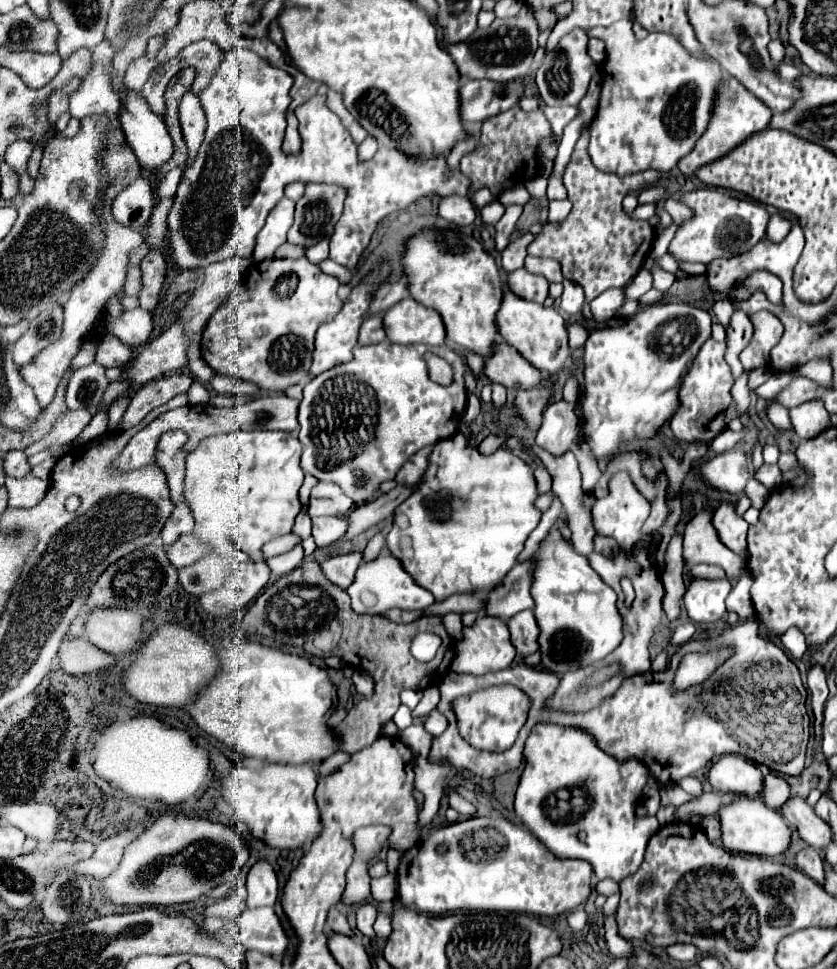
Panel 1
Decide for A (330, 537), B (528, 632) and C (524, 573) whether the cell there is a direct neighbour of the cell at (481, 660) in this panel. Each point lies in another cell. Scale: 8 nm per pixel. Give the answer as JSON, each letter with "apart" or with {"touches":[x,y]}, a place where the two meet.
{"A":"apart","B":{"touches":[510,640]},"C":{"touches":[495,616]}}

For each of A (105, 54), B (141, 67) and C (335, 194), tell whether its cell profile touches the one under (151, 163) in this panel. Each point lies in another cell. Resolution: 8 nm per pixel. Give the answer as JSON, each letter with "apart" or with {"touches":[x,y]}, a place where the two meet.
{"A":{"touches":[121,105]},"B":{"touches":[132,90]},"C":"apart"}

